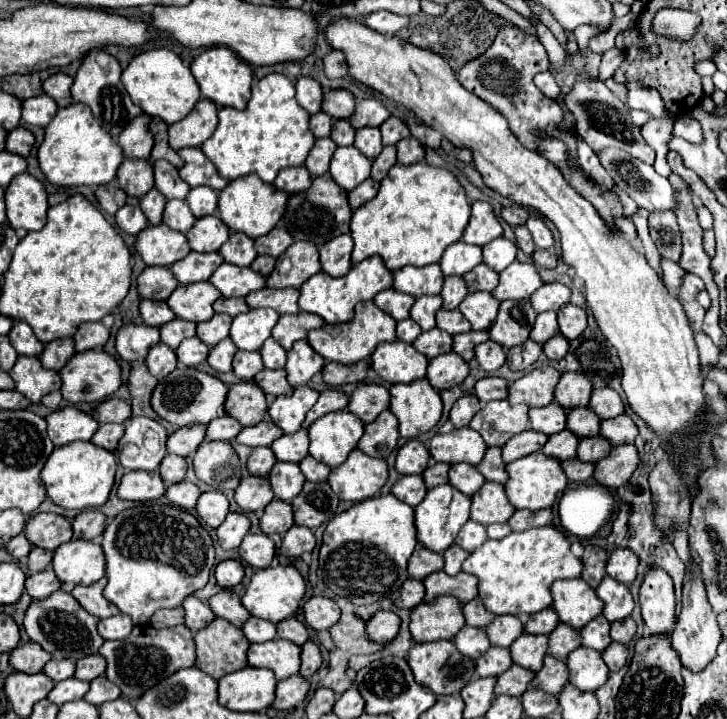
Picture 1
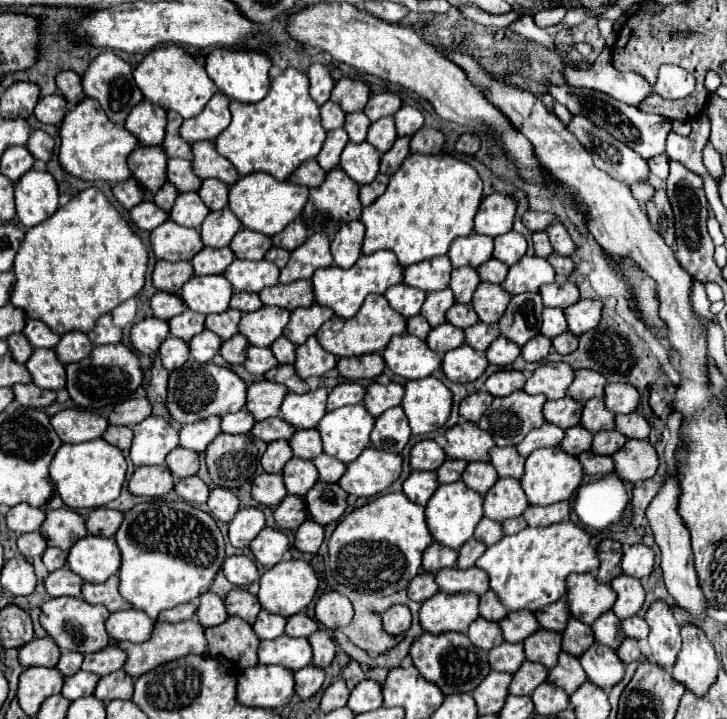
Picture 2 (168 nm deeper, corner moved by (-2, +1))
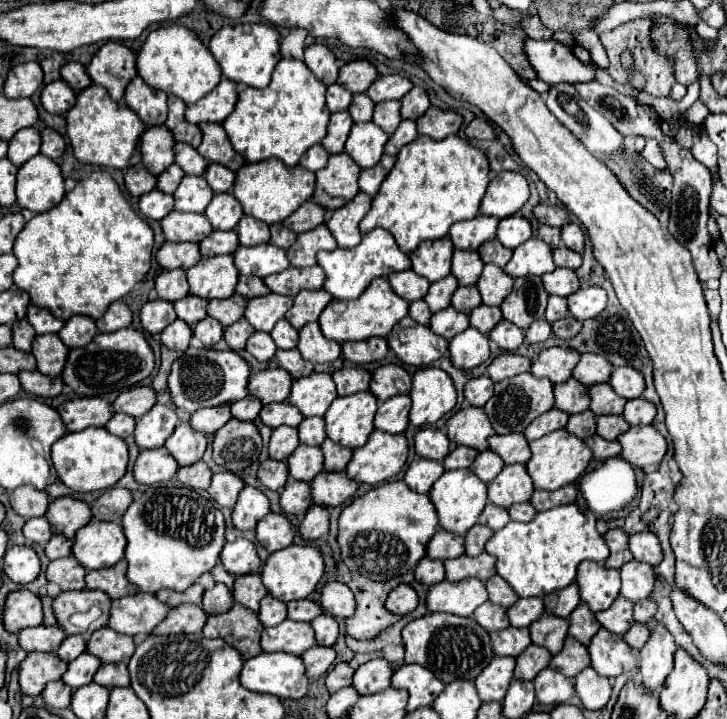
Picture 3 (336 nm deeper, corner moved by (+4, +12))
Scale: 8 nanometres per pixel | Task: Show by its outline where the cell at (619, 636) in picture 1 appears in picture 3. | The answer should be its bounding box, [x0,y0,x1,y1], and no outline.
[633,598,657,624]

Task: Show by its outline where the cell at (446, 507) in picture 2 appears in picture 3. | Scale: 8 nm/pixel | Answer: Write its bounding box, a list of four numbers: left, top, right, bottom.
[429,470,487,536]

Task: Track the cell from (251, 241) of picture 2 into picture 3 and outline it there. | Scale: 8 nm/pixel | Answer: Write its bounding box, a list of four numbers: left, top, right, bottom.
[237,216,269,246]

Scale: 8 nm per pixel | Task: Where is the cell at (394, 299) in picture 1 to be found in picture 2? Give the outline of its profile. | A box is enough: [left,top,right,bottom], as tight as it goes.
[385,283,425,319]

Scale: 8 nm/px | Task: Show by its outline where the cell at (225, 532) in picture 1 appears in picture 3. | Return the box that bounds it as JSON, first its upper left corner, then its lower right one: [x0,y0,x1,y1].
[233,486,269,530]

